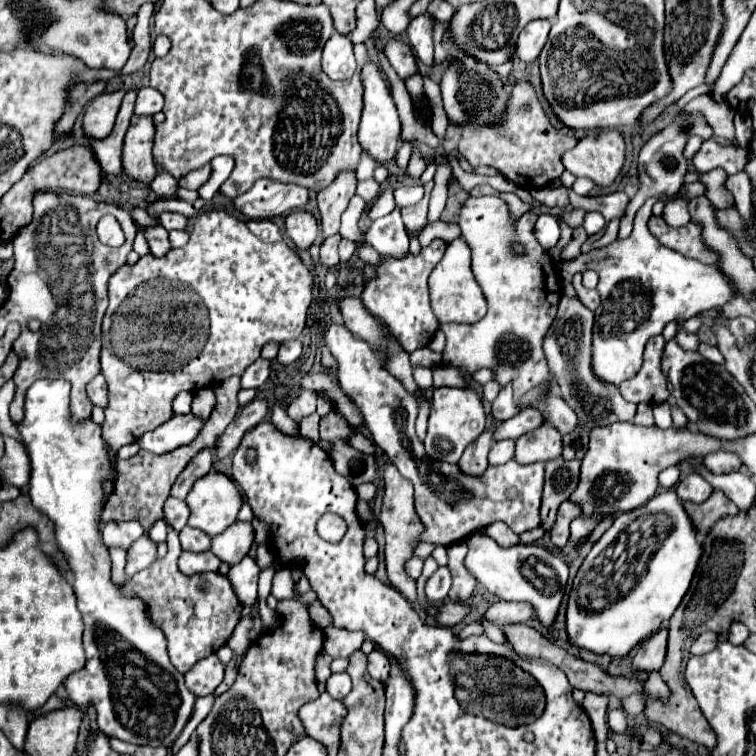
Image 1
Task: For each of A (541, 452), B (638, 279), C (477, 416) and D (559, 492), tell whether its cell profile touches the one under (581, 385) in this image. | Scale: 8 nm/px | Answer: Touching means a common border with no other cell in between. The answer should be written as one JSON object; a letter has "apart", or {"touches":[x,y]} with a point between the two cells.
{"A":{"touches":[561,446]},"B":{"touches":[591,357]},"C":"apart","D":{"touches":[570,459]}}

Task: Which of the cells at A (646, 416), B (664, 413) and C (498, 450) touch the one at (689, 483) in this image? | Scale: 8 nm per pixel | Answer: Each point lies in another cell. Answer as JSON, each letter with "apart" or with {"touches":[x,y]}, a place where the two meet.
{"A":"apart","B":"apart","C":"apart"}

